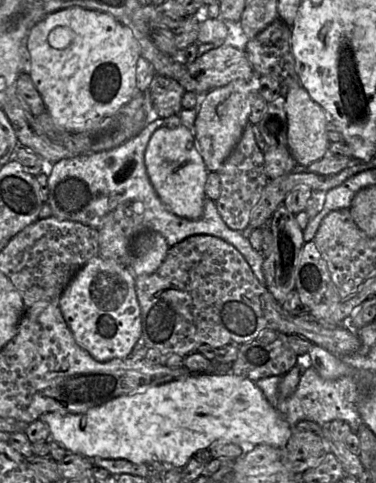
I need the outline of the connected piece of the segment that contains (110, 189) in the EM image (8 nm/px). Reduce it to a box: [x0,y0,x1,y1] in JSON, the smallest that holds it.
[48,119,265,286]

